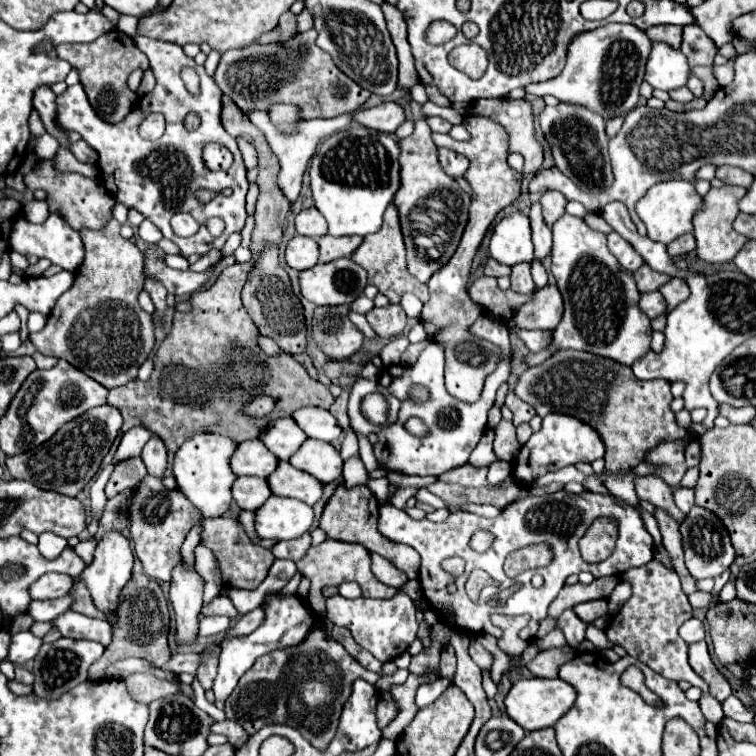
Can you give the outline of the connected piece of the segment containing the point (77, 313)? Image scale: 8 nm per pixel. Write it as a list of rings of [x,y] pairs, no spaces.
[[[111,220],[101,232],[81,232],[85,260],[75,272],[75,282],[57,300],[45,328],[29,336],[41,354],[65,358],[107,390],[137,380],[137,368],[155,344],[153,318],[137,302],[145,282],[141,280],[141,250],[125,240],[119,228],[121,224]]]

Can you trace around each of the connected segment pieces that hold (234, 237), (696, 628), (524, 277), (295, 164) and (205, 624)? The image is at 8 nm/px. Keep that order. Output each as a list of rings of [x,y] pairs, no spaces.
[[[239,232],[233,233],[226,241],[221,250],[222,256],[226,257],[232,255],[234,251],[240,246],[241,234]]]
[[[691,618],[691,620],[687,620],[687,622],[679,628],[679,636],[681,636],[687,644],[699,642],[699,640],[705,638],[705,626],[703,626],[701,620]]]
[[[517,264],[511,268],[511,290],[519,292],[519,294],[527,294],[535,290],[535,284],[531,280],[531,264]]]
[[[253,112],[249,116],[249,120],[253,122],[253,126],[257,130],[263,132],[263,136],[267,138],[273,154],[279,158],[279,164],[281,164],[281,170],[279,170],[279,176],[277,176],[277,186],[281,188],[281,192],[287,196],[289,202],[295,202],[297,196],[299,196],[299,190],[301,190],[301,178],[303,178],[303,172],[307,168],[307,162],[311,160],[317,144],[321,142],[323,136],[331,136],[343,128],[347,128],[347,124],[351,122],[353,114],[341,114],[341,116],[335,116],[335,118],[329,118],[329,120],[303,120],[301,124],[297,122],[295,130],[293,132],[283,132],[279,130],[271,118],[265,114],[265,112]]]
[[[203,616],[201,618],[201,636],[211,636],[211,634],[221,634],[229,628],[229,618],[225,616]]]

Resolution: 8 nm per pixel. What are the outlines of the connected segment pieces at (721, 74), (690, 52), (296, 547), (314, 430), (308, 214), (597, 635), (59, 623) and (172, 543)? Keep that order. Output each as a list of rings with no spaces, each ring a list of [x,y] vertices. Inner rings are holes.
[[[729,58],[725,66],[715,66],[715,76],[721,86],[727,86],[735,76],[735,58]]]
[[[689,24],[683,28],[683,42],[679,48],[687,60],[689,66],[713,66],[715,54],[717,54],[717,46],[713,44],[713,40],[695,24]]]
[[[305,532],[303,536],[299,536],[295,540],[277,542],[273,546],[273,554],[275,554],[275,558],[287,558],[287,560],[297,562],[299,558],[305,556],[305,552],[307,552],[309,546],[311,546],[311,536],[309,536],[309,532]]]
[[[305,406],[305,408],[299,408],[297,412],[293,412],[291,418],[297,422],[297,426],[309,438],[333,442],[333,440],[337,440],[341,436],[341,428],[339,428],[337,420],[325,408]]]
[[[311,206],[311,208],[305,208],[297,214],[295,230],[309,236],[309,238],[319,238],[319,236],[327,234],[327,224],[325,224],[325,218],[321,216],[321,212],[317,212]]]
[[[587,624],[586,639],[589,640],[597,650],[609,650],[615,644],[609,641],[605,631],[595,628],[592,624]]]
[[[69,610],[61,616],[57,616],[51,624],[61,632],[61,636],[69,636],[75,640],[95,640],[95,642],[101,642],[105,646],[111,640],[109,622],[99,620],[99,618],[89,618],[89,616],[83,616],[79,612]]]
[[[145,476],[141,482],[141,488],[137,490],[133,504],[131,504],[131,538],[135,542],[135,554],[139,556],[143,570],[153,580],[171,580],[173,568],[179,564],[179,548],[189,534],[189,530],[195,526],[195,522],[201,520],[201,512],[181,496],[181,492],[165,490],[161,484],[161,478]]]

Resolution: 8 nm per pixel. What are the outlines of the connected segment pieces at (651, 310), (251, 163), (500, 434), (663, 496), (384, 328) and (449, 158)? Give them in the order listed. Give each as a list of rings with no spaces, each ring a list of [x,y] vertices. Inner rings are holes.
[[[645,292],[645,294],[641,294],[639,308],[641,308],[641,312],[645,316],[653,318],[653,316],[665,312],[665,300],[663,300],[663,296],[659,292]]]
[[[239,138],[239,146],[241,146],[241,154],[243,154],[243,158],[245,158],[247,170],[255,168],[255,164],[257,164],[257,150],[255,150],[251,144],[247,144],[245,140],[241,140],[241,138]]]
[[[499,422],[495,428],[495,442],[493,442],[495,456],[505,462],[515,462],[519,448],[521,444],[515,438],[515,426],[511,422]]]
[[[641,476],[635,480],[635,490],[637,490],[639,500],[647,500],[655,508],[665,510],[679,524],[685,520],[685,514],[673,502],[673,488],[669,488],[663,480],[659,480],[655,476]]]
[[[389,304],[385,308],[373,308],[365,314],[371,328],[385,338],[393,338],[403,332],[407,324],[407,314],[401,304]]]
[[[439,148],[439,162],[441,162],[443,170],[453,178],[465,176],[465,172],[469,168],[469,160],[463,154],[457,154],[447,148]]]

